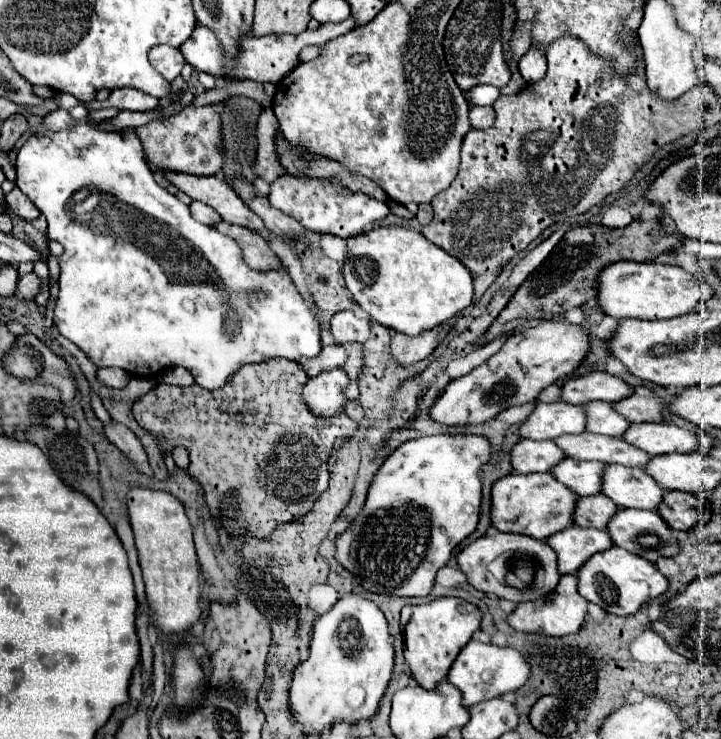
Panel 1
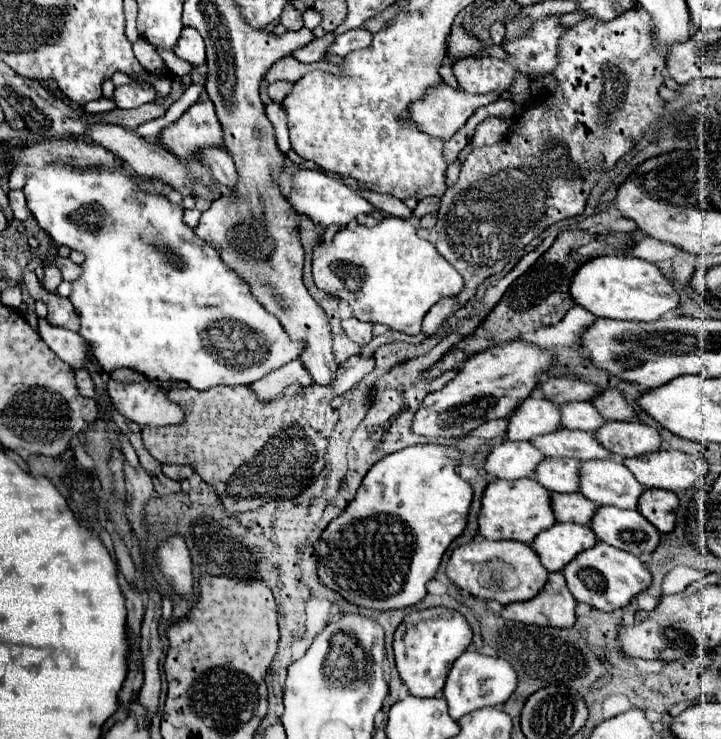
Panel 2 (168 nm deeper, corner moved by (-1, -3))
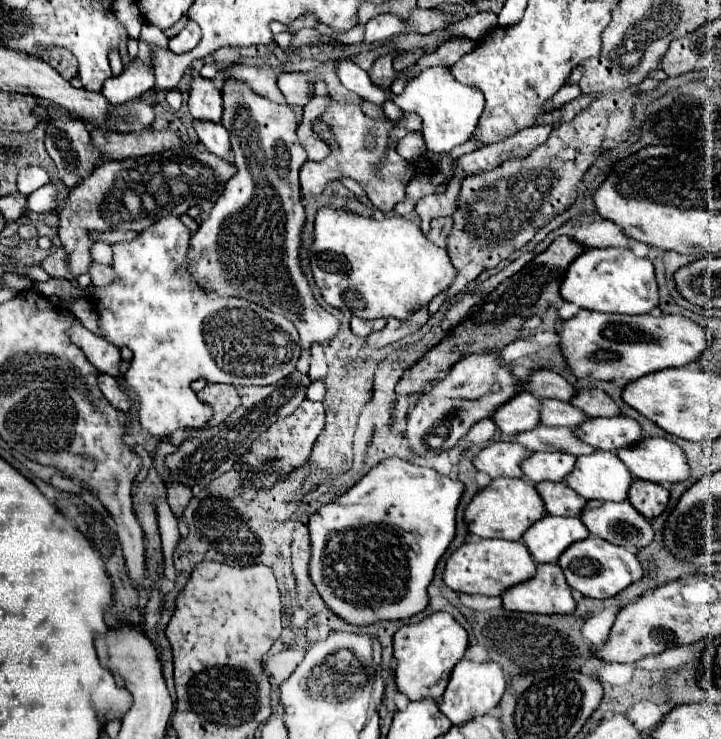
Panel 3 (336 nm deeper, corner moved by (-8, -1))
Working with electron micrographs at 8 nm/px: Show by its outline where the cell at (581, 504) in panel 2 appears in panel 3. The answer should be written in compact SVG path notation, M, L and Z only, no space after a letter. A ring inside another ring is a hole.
M540 482L536 484L536 490L544 500L546 512L554 516L580 516L586 506L586 500L564 482Z

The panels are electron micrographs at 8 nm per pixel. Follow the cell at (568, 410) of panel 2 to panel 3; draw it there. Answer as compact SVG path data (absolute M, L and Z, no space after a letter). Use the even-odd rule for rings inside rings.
M542 400L542 424L544 426L578 428L578 424L586 422L586 420L588 420L588 416L582 414L582 410L578 410L570 402Z

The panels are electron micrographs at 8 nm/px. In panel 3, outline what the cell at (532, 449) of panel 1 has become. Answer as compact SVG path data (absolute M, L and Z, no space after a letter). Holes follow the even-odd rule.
M492 442L488 444L480 456L474 458L474 466L492 478L510 476L510 478L522 478L520 464L530 456L532 452L524 450L518 442Z

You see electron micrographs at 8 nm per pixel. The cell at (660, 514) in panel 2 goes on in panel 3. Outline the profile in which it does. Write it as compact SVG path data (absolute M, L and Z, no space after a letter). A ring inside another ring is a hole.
M636 480L630 486L630 494L628 494L628 502L648 520L660 516L666 510L668 498L670 498L670 492L666 488L646 480Z

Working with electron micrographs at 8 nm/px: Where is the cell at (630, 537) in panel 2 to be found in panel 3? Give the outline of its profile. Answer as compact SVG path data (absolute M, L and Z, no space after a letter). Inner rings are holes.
M590 500L580 516L590 534L624 548L644 548L654 540L650 522L630 502Z

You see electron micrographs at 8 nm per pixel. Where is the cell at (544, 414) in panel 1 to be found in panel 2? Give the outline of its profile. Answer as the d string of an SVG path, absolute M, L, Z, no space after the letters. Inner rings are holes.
M525 398L507 420L507 440L531 440L561 428L557 406L543 398Z

